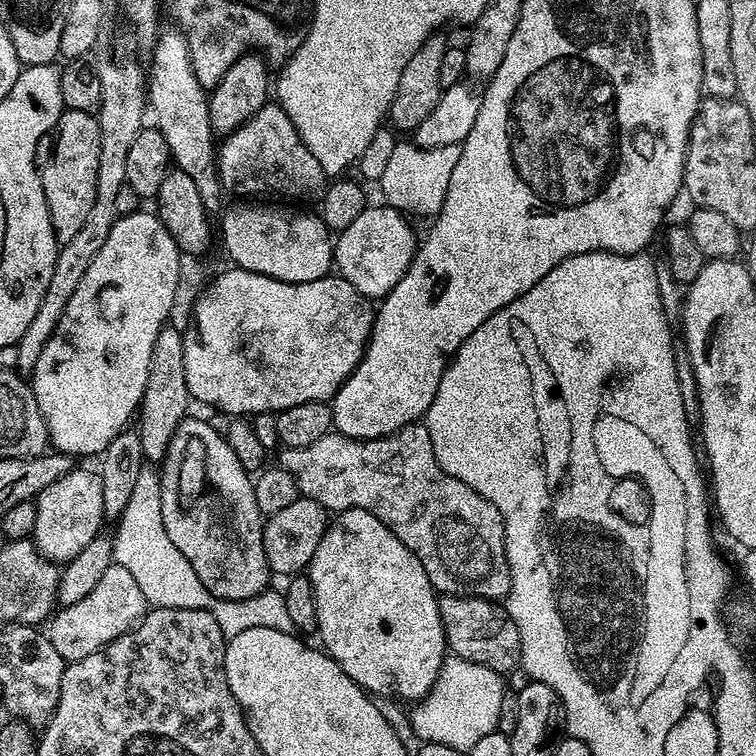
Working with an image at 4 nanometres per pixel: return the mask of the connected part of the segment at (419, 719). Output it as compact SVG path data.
M449 655L447 659L445 659L444 665L440 667L440 673L438 674L438 678L434 682L434 686L432 687L431 692L428 693L427 696L424 697L423 700L419 701L415 705L416 708L412 712L412 728L417 732L421 737L419 738L424 742L442 742L442 746L454 746L454 750L458 750L462 754L466 754L471 750L473 746L475 746L481 738L486 738L486 734L490 734L491 732L497 731L497 722L499 718L499 710L501 709L501 703L503 694L506 691L506 685L503 684L501 673L495 672L494 670L490 670L486 666L478 666L478 662L466 662L462 658L458 658L457 656Z

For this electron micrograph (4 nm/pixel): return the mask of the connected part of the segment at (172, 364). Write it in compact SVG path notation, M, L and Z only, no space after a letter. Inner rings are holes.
M165 326L158 330L158 338L154 338L154 350L150 354L150 374L146 378L146 390L142 394L138 409L142 454L148 462L163 461L170 446L170 438L174 438L174 430L178 430L178 426L189 415L190 397L184 365L184 332L172 327Z

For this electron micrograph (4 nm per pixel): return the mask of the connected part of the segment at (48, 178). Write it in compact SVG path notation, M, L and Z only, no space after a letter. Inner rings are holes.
M66 110L58 118L51 133L52 153L40 168L42 194L46 194L46 206L50 210L50 226L54 226L57 245L70 242L86 223L94 206L98 186L98 154L102 154L100 122L91 112Z

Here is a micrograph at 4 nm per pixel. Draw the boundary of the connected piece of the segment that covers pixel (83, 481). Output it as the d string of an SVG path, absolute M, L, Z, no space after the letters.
M80 466L73 467L70 474L50 482L44 490L34 498L36 517L31 539L48 560L53 562L67 562L73 560L86 546L101 535L100 524L105 523L102 510L102 486L100 477L95 471L87 472Z

